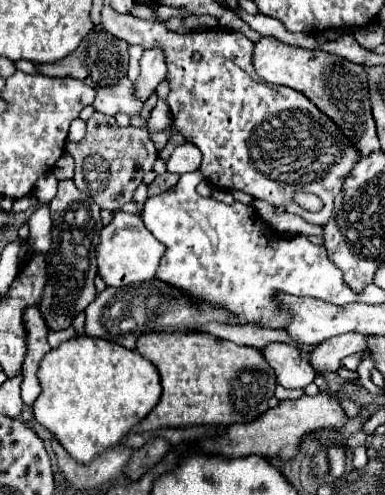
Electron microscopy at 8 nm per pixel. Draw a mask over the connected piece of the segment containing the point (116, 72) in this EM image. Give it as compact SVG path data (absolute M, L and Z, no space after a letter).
M91 31L81 43L79 47L67 55L65 59L59 59L55 63L37 63L37 73L47 75L47 77L73 77L79 79L83 83L87 83L89 87L107 87L107 85L115 85L121 77L127 75L127 43L119 41L117 37L109 35L109 33L95 33Z

